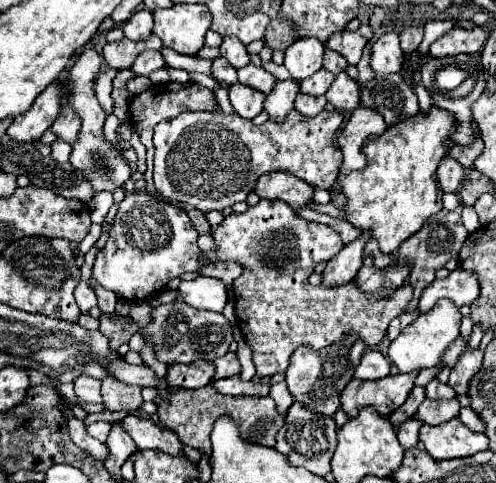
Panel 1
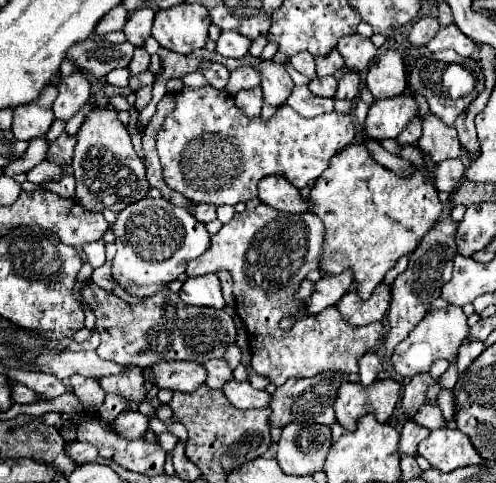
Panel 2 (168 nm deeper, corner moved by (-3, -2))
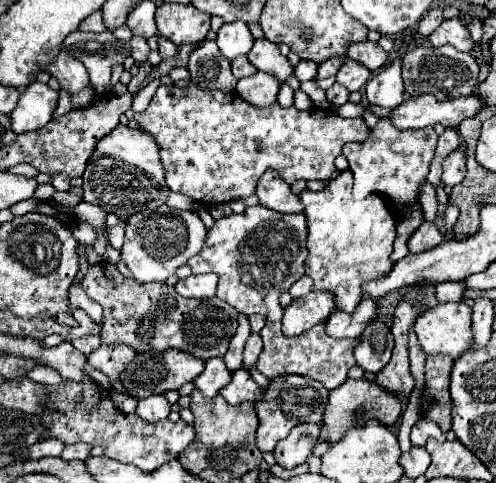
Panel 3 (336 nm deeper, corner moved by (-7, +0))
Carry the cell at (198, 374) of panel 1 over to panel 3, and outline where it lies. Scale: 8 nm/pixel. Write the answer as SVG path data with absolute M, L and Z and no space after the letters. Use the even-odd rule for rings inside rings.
M166 350L166 352L144 352L128 364L120 380L134 392L134 398L146 398L150 394L164 394L166 390L178 390L186 382L194 382L194 378L204 370L204 362L194 358L192 354L180 350Z

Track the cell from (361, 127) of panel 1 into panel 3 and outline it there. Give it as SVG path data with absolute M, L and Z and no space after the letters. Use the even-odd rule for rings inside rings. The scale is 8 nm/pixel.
M420 94L406 98L400 106L392 108L388 120L398 130L408 128L426 128L434 126L436 122L442 126L458 126L464 118L476 116L480 112L480 98L456 98L438 102L432 94Z

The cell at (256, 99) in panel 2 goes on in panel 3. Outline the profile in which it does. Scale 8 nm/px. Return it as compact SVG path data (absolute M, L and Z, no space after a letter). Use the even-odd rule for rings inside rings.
M258 72L250 78L242 78L236 84L236 92L252 106L264 108L276 102L276 94L280 90L278 80L274 80L270 74Z

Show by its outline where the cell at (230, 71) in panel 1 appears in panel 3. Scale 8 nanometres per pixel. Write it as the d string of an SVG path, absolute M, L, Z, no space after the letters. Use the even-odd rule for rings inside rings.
M204 40L196 50L190 54L188 62L190 78L200 88L216 88L222 92L234 92L236 78L230 70L230 60L224 58L214 40Z

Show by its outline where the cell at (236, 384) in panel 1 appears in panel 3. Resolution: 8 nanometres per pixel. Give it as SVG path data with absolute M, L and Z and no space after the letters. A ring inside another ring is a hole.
M240 368L232 374L232 382L220 390L220 394L228 400L228 404L240 402L258 402L264 396L264 390L252 380L248 370Z

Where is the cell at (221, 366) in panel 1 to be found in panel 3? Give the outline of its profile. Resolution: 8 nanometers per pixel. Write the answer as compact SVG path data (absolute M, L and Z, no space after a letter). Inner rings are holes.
M210 358L206 360L204 372L194 380L194 386L198 386L206 398L212 398L218 394L218 390L222 390L230 382L230 378L232 378L232 372L226 368L224 360Z

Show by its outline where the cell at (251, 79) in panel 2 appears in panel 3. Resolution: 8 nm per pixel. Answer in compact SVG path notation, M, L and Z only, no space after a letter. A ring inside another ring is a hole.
M240 56L240 58L232 60L232 74L234 74L236 78L246 78L246 76L256 74L256 72L258 72L258 70L250 64L250 60L248 60L246 56Z

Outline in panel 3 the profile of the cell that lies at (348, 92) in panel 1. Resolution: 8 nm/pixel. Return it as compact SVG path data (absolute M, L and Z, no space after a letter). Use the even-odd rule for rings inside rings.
M346 58L346 62L342 64L342 68L340 68L340 70L338 70L338 74L336 74L338 84L346 86L350 92L362 90L362 88L366 86L368 78L370 78L370 70L368 70L368 68L364 68L362 64L358 64L358 62L354 62L354 60L350 60L350 58Z

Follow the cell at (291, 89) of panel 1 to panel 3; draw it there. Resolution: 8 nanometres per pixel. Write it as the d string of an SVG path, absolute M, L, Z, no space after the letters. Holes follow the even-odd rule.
M256 40L254 48L248 54L248 60L260 70L260 72L268 72L272 74L280 84L284 84L292 74L294 74L294 66L288 62L286 56L280 54L278 46L272 44L270 40Z

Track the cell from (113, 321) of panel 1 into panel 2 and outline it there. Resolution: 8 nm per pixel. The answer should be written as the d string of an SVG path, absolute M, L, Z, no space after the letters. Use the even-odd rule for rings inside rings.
M86 282L82 298L96 314L96 326L102 338L96 352L104 360L112 360L122 366L144 364L146 368L160 360L192 360L204 364L212 358L222 358L226 346L230 346L236 338L236 326L230 314L208 306L188 306L168 288L158 290L154 296L148 296L138 304L130 304L94 282Z

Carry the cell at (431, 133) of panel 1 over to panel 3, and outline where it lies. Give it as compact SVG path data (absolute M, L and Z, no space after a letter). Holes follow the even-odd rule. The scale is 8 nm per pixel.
M342 170L320 192L304 190L300 196L308 218L308 258L306 274L314 280L314 290L330 290L336 296L336 308L352 312L360 300L360 286L372 278L384 278L392 270L392 252L400 216L382 194L370 194L366 200L352 200L352 172Z

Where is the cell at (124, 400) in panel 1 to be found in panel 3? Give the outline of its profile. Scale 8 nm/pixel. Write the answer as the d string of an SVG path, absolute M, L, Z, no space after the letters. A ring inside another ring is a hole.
M102 344L88 356L88 364L102 370L108 378L120 380L120 374L126 370L132 358L136 358L136 352L126 344L114 344L114 346Z

